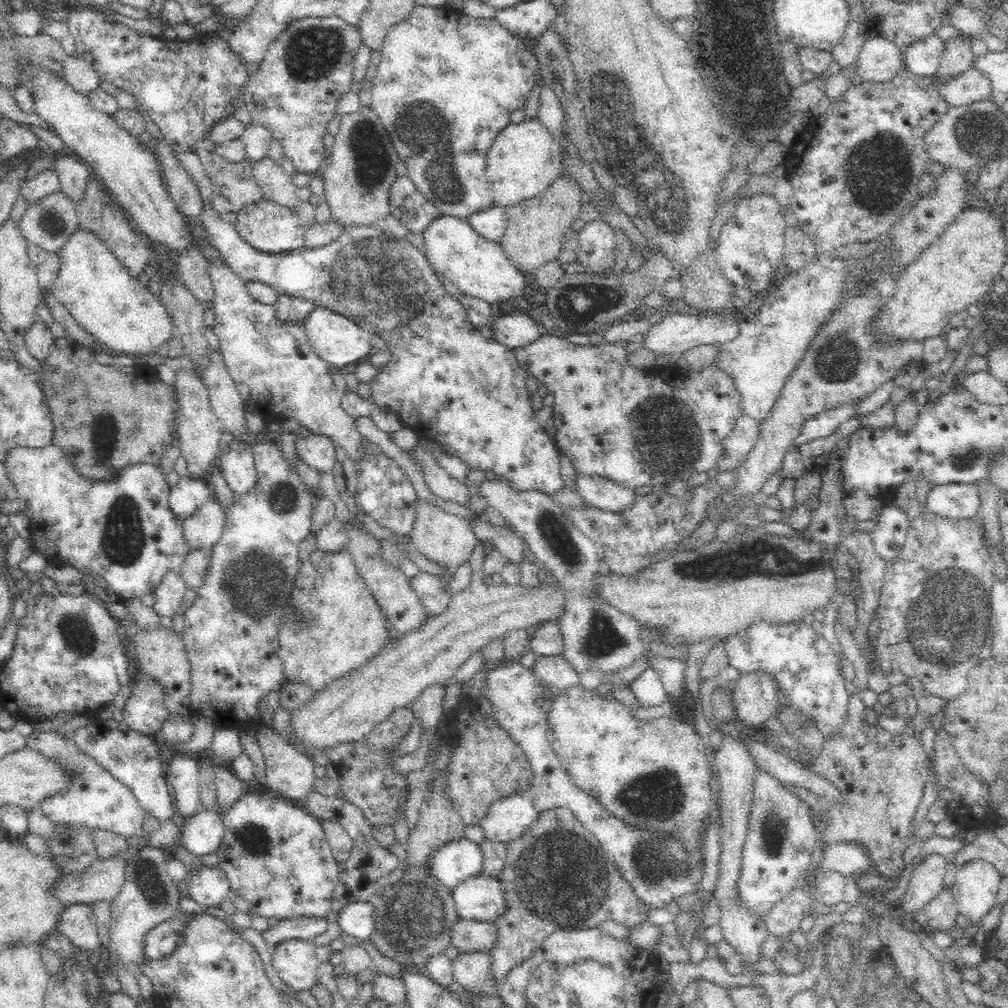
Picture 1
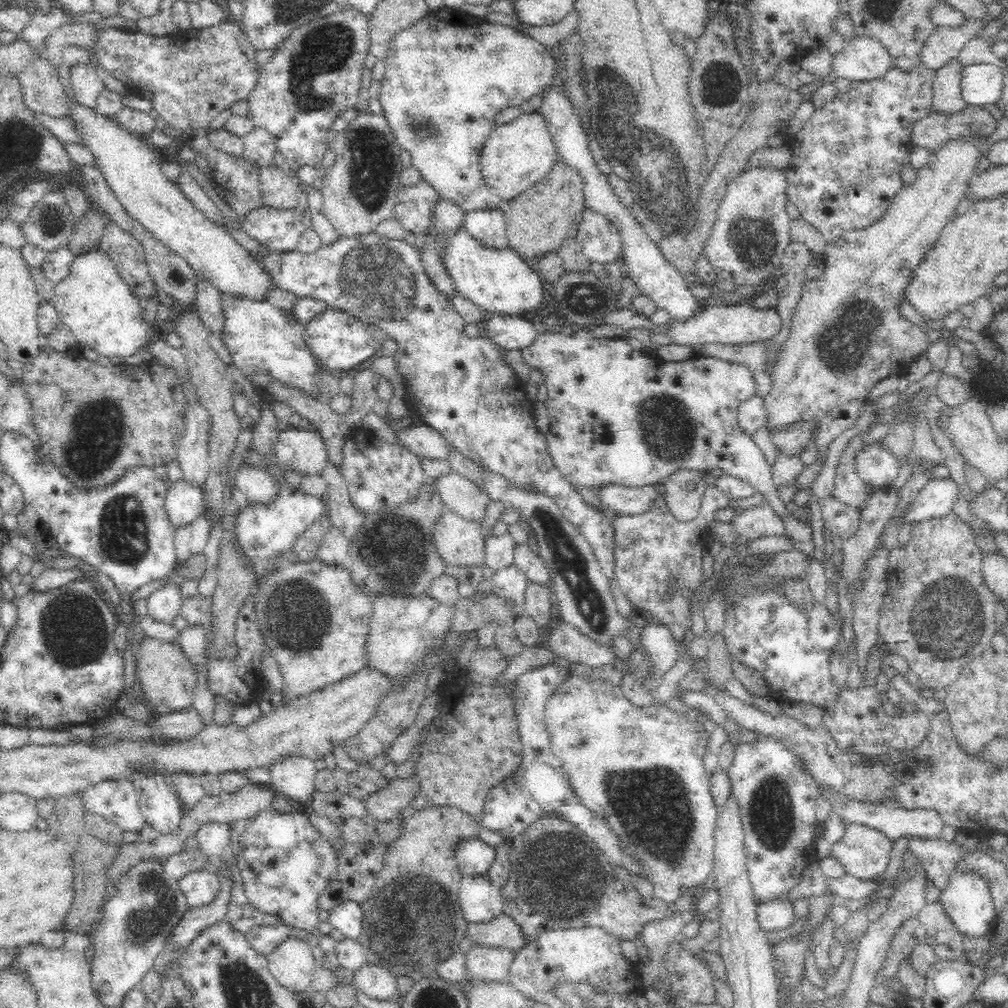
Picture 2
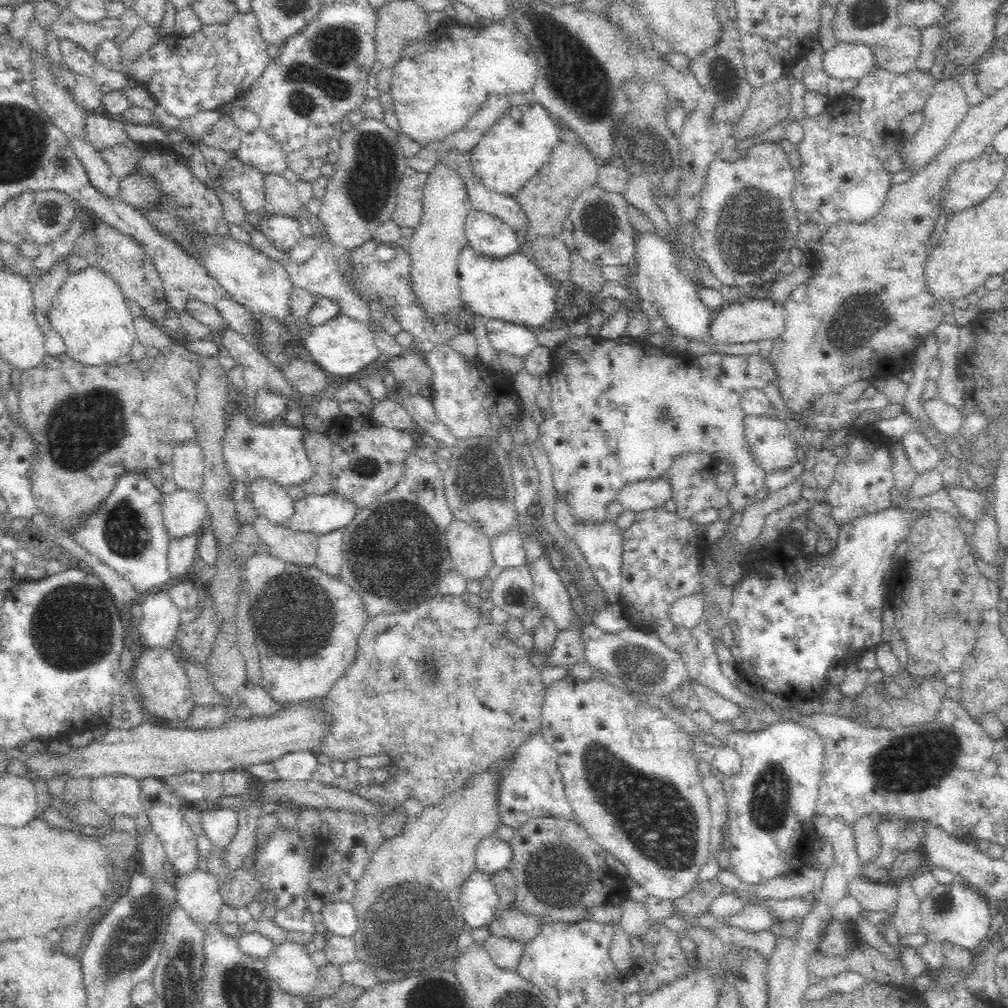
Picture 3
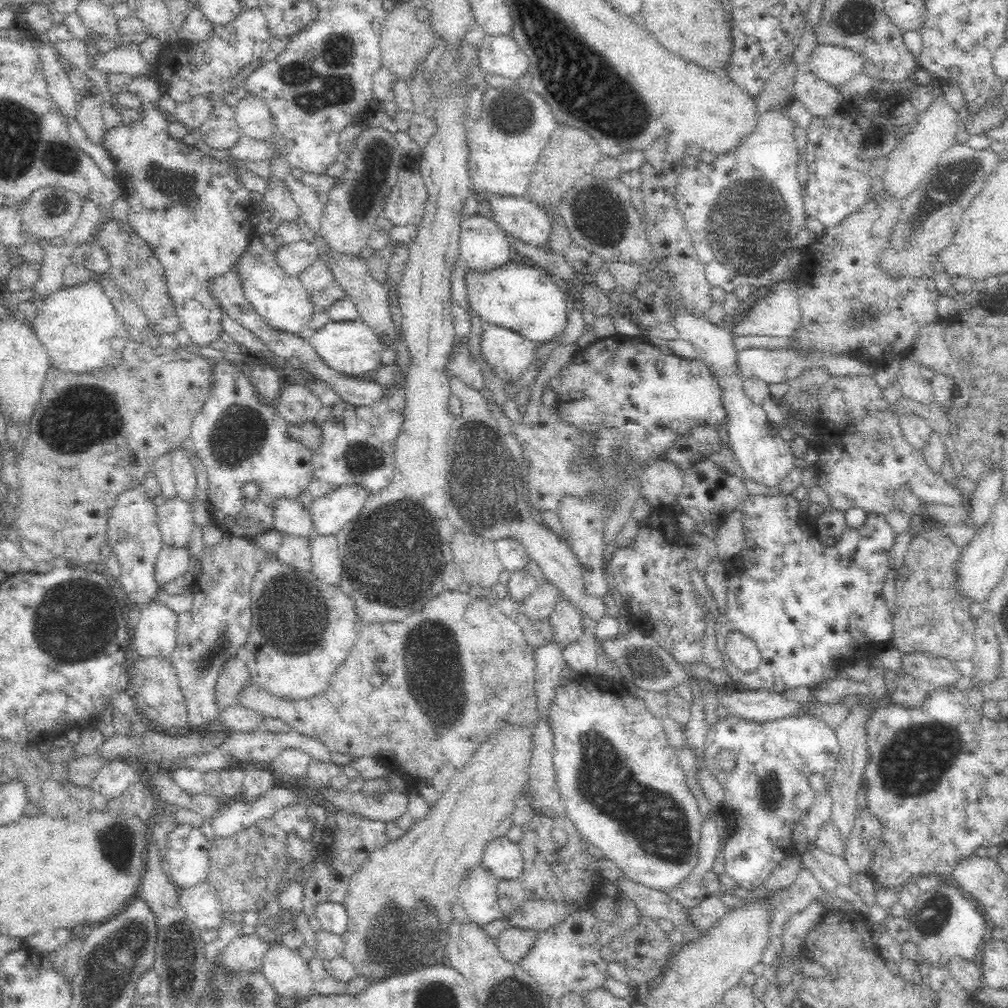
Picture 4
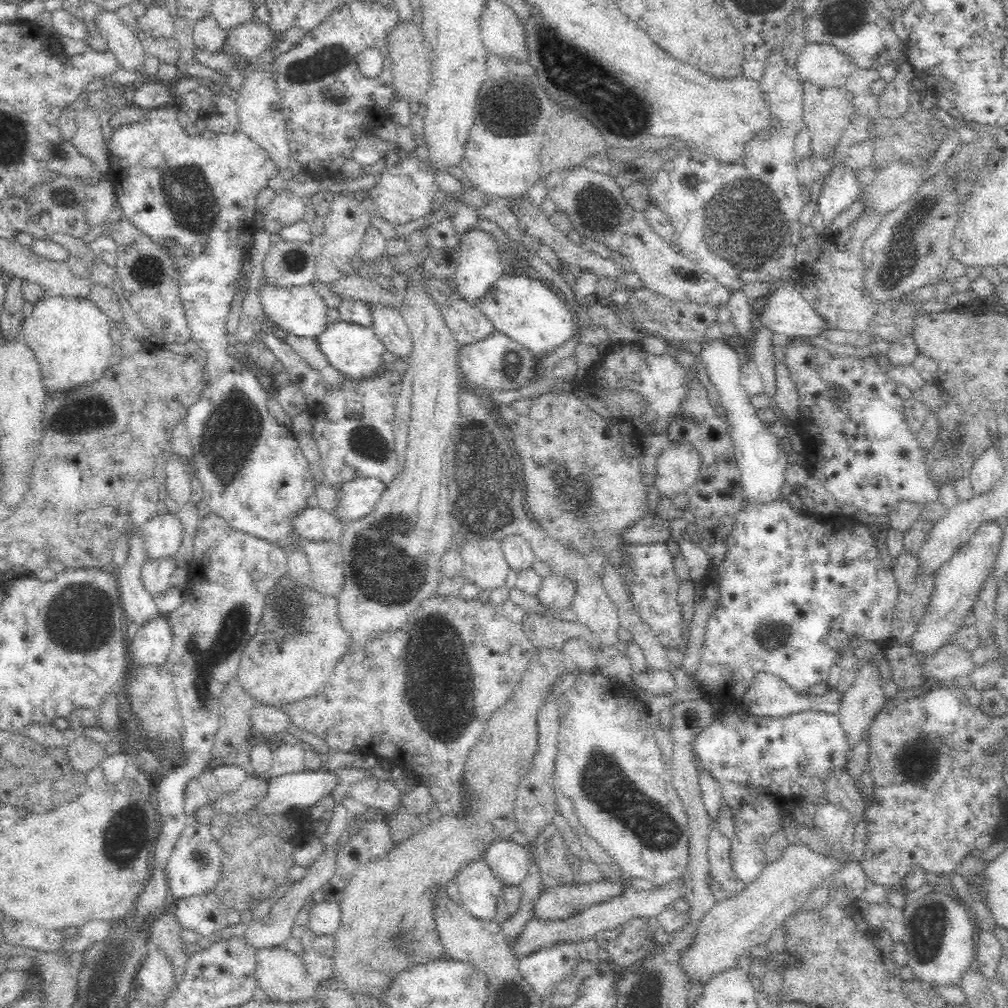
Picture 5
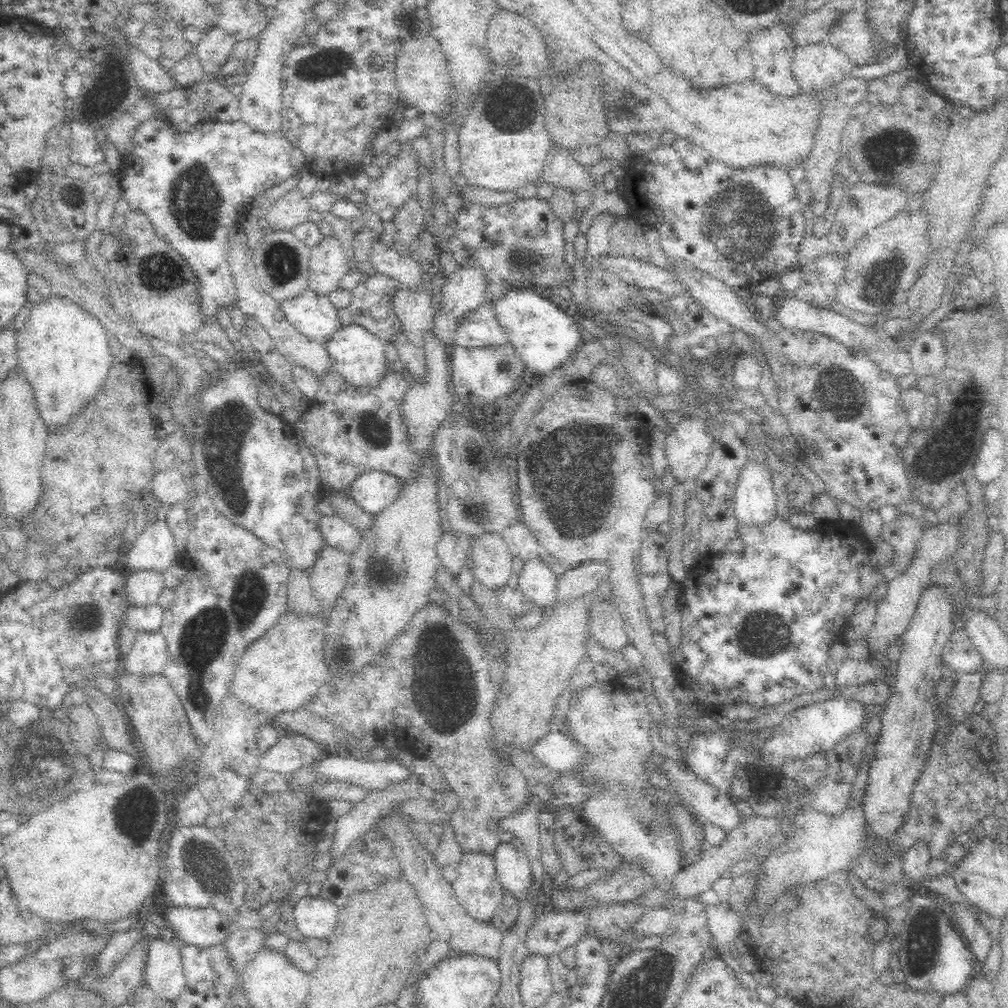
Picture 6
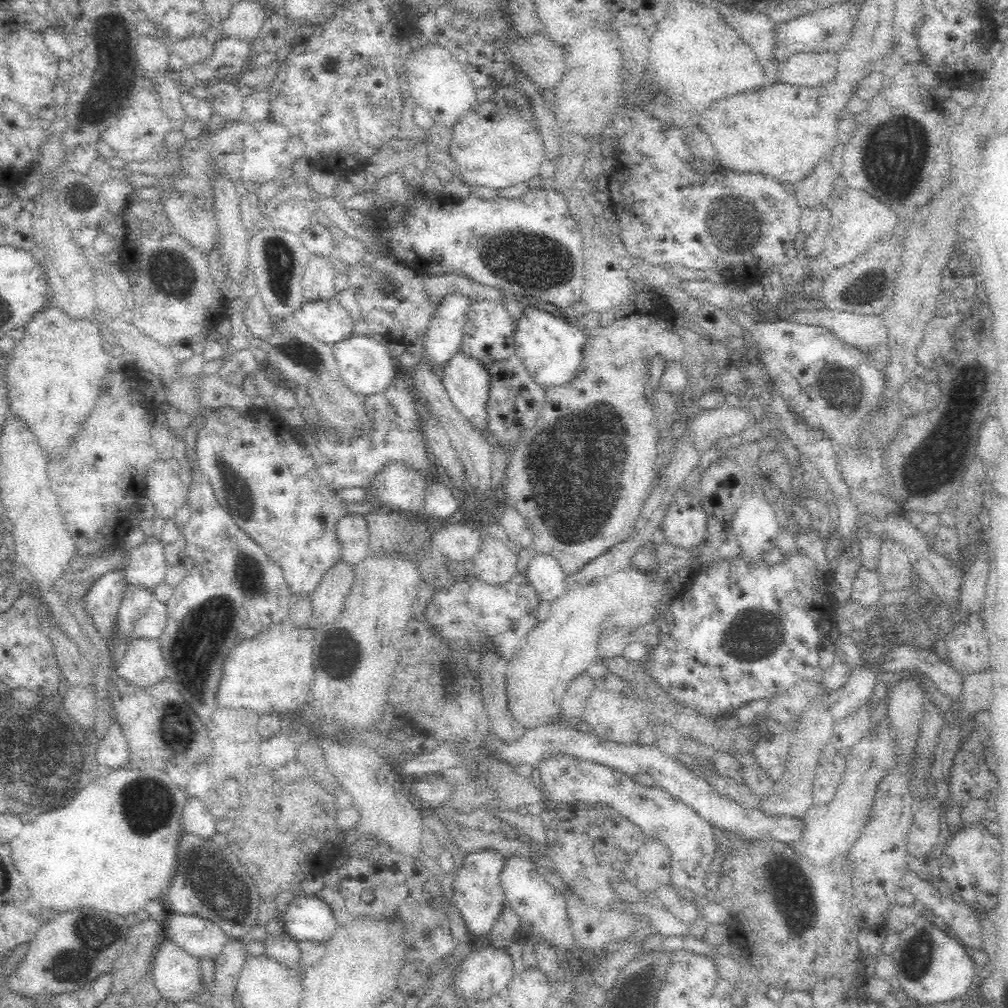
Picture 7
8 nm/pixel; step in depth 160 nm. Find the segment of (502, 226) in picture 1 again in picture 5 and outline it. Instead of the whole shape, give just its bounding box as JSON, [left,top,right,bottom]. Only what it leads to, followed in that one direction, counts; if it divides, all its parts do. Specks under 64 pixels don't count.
[450,228,504,305]

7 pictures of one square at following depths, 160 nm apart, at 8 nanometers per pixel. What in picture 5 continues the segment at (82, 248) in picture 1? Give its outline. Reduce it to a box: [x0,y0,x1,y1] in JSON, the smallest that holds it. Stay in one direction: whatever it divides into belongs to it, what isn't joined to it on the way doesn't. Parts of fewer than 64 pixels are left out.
[21,295,118,397]

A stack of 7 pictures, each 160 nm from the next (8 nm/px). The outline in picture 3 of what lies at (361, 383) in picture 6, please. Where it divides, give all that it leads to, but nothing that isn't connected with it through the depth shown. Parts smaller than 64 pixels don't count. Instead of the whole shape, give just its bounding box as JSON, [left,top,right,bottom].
[302,315,381,381]

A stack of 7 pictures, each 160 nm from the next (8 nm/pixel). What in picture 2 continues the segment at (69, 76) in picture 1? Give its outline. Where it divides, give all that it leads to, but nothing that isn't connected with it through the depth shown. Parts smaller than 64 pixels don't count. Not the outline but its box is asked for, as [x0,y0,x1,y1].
[68,65,106,110]

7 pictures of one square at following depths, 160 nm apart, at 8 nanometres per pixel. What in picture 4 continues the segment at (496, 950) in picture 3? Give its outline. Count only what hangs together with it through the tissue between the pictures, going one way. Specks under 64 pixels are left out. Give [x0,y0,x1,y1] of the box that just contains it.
[497,927,540,963]

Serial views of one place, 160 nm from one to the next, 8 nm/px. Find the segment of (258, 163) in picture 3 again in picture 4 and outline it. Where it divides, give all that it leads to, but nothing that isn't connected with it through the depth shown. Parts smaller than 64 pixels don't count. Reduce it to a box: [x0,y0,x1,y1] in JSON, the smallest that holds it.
[103,106,272,348]

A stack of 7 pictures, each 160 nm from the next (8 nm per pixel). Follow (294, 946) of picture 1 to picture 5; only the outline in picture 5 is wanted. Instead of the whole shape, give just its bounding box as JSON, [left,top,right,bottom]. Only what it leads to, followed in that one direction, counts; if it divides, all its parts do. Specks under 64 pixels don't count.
[254,946,320,1003]

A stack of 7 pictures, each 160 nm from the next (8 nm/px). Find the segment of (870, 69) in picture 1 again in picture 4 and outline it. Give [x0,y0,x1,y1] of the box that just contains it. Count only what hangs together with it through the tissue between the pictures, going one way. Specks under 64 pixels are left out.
[801,45,862,88]

